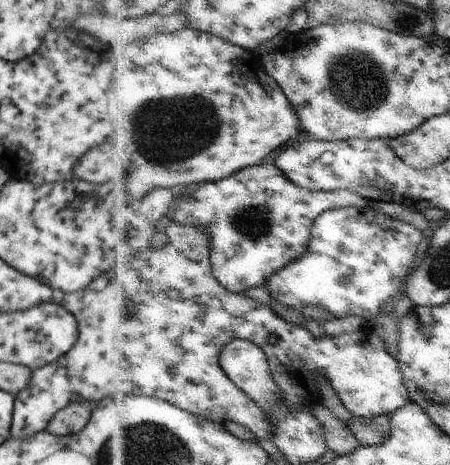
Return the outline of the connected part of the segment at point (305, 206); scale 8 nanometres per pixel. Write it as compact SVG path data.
M261 163L244 168L226 179L204 183L178 207L173 220L184 225L203 225L210 230L214 246L214 275L229 287L229 290L243 294L251 289L265 287L277 273L308 256L312 250L313 227L323 213L335 207L369 207L372 201L353 189L307 190L293 182L276 163Z

